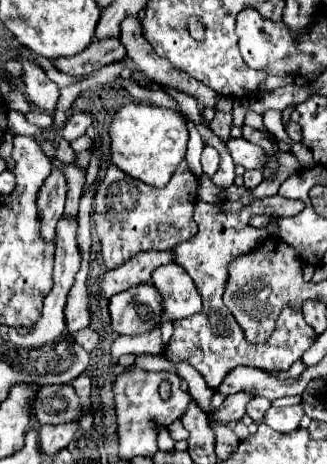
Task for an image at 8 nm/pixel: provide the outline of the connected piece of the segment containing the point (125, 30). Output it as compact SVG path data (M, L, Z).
M136 16L126 18L120 28L122 28L120 42L124 44L126 54L134 60L138 70L144 72L144 76L148 76L152 82L172 86L180 92L186 92L188 96L196 98L206 108L216 108L218 94L214 90L210 90L210 86L206 86L204 82L198 82L196 78L192 78L190 74L186 74L182 70L176 70L168 60L154 54L152 46L142 38L140 20Z

